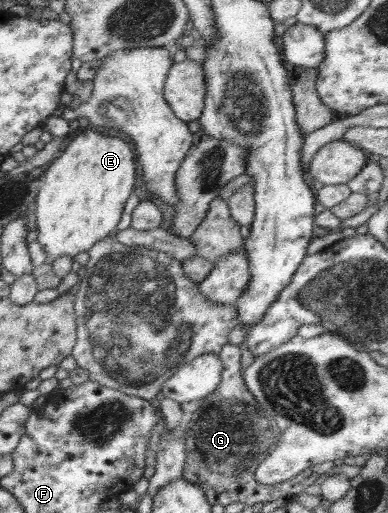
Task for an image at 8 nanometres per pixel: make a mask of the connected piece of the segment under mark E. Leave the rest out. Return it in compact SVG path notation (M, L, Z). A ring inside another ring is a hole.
M87 128L71 140L60 156L54 159L44 173L35 198L38 230L36 241L44 247L49 261L64 255L74 258L80 252L87 252L95 242L109 237L110 232L116 230L126 201L134 190L134 164L134 153L126 141Z

